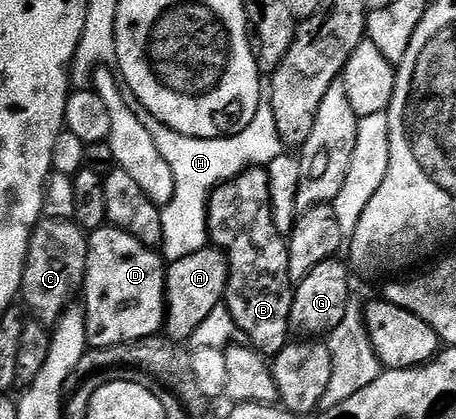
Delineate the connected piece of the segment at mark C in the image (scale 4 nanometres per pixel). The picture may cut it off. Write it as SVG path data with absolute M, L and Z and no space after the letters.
M41 217L28 241L28 255L21 278L22 302L33 310L35 317L45 324L55 324L66 307L77 297L84 284L88 259L88 234L75 221L64 218Z

